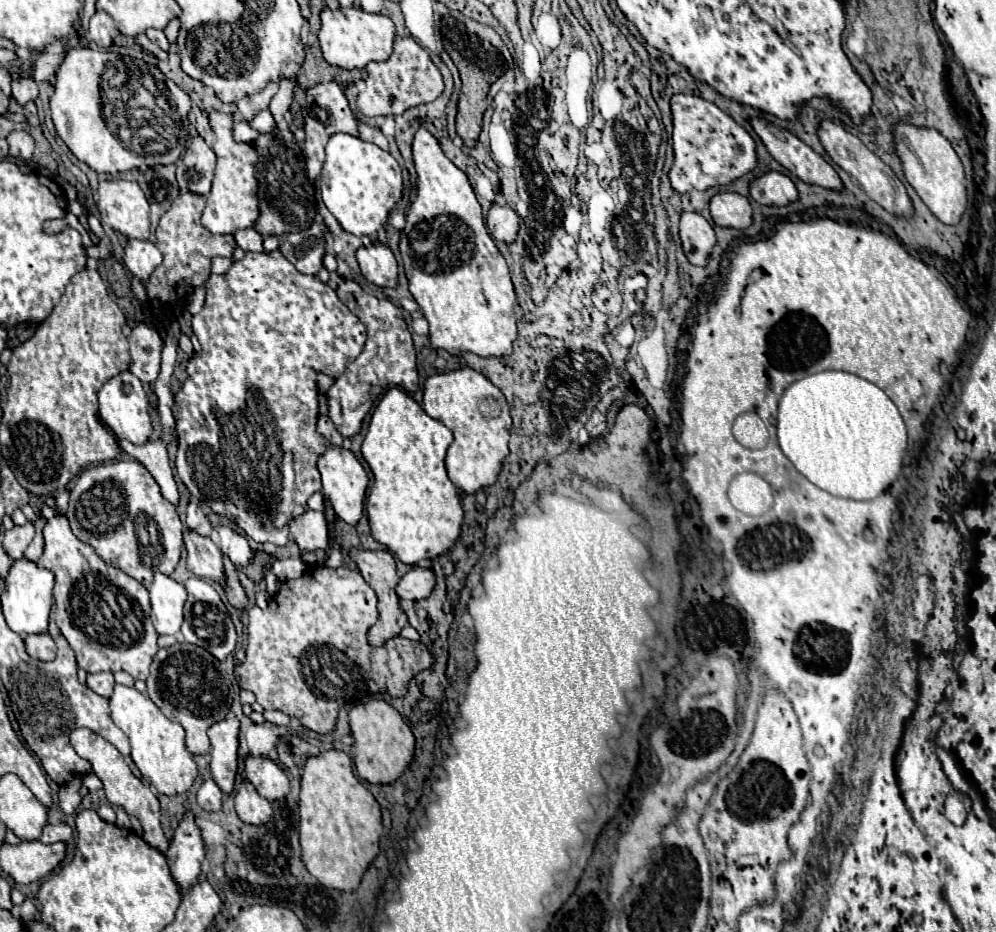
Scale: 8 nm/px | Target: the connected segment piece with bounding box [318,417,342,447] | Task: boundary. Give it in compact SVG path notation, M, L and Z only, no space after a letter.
M320 417L318 419L318 431L320 431L320 435L324 435L332 445L342 445L342 435L336 431L336 427L334 427L334 423L328 419L328 417Z

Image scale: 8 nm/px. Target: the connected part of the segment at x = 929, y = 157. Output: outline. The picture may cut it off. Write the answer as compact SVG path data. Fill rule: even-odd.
M900 123L896 127L896 153L902 159L908 183L928 205L934 217L944 225L956 225L966 209L966 183L964 183L964 165L956 155L954 147L950 145L950 141L942 137L936 129Z

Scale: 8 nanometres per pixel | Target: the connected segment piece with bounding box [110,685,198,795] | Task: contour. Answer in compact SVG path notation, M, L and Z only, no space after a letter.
M116 685L110 697L112 721L128 735L132 747L132 759L138 765L142 777L148 779L158 793L176 795L188 791L196 779L196 763L184 745L184 729L178 723L166 719L160 709L150 701L148 695L136 691L134 687Z

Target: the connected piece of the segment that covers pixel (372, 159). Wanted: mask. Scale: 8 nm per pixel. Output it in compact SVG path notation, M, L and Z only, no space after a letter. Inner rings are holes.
M338 133L330 137L326 145L326 163L322 167L320 191L324 205L348 233L356 237L372 235L388 221L390 211L402 199L402 169L398 161L378 145Z

